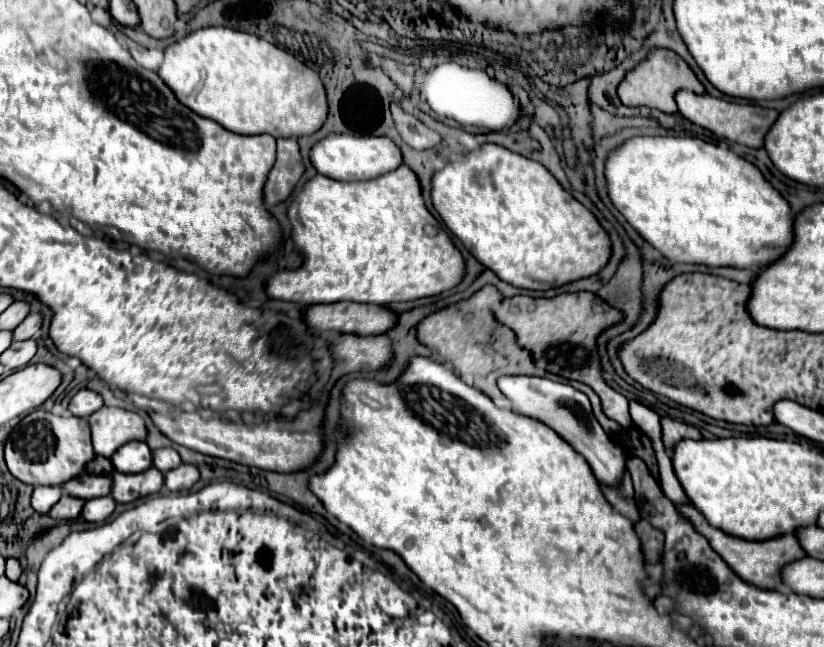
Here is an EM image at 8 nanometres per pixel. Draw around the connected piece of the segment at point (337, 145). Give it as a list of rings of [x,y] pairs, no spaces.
[[[328,134],[326,138],[318,140],[310,152],[308,158],[312,166],[334,180],[370,180],[374,176],[380,176],[380,172],[390,172],[402,164],[402,156],[398,146],[388,138],[376,138],[376,136],[350,136],[350,134]]]

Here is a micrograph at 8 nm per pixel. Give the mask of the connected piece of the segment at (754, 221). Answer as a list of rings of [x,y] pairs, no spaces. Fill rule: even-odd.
[[[634,136],[620,146],[612,148],[608,152],[608,158],[604,162],[604,176],[606,176],[606,190],[612,200],[612,204],[620,210],[620,214],[626,218],[626,222],[648,242],[652,244],[662,256],[666,256],[672,262],[686,262],[686,264],[706,264],[706,266],[734,266],[734,268],[752,268],[756,270],[758,264],[766,264],[766,260],[774,260],[774,256],[780,256],[790,242],[792,242],[792,214],[788,202],[770,186],[770,182],[760,174],[760,170],[734,154],[728,148],[704,142],[700,138],[692,136]]]

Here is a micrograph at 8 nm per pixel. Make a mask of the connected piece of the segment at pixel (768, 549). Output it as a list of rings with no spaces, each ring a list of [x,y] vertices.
[[[678,504],[676,510],[678,510],[686,520],[692,522],[694,530],[696,530],[698,534],[702,534],[702,536],[710,542],[710,546],[726,560],[726,564],[728,564],[742,580],[746,580],[746,582],[750,582],[750,584],[754,584],[754,586],[758,586],[758,588],[776,588],[776,586],[780,584],[780,568],[782,568],[784,564],[788,564],[788,562],[792,562],[792,560],[798,560],[798,558],[802,558],[802,556],[806,556],[804,550],[800,548],[800,544],[798,544],[798,540],[796,540],[794,534],[782,534],[782,536],[776,536],[776,538],[770,538],[770,540],[762,540],[762,542],[760,542],[760,540],[758,540],[758,542],[742,540],[742,538],[730,536],[730,534],[726,534],[726,532],[722,532],[722,530],[710,526],[710,524],[704,520],[704,516],[702,516],[692,504]]]

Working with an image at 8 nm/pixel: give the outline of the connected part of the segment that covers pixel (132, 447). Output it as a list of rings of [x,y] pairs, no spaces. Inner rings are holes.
[[[128,442],[122,448],[118,448],[118,452],[114,452],[112,464],[118,472],[144,472],[152,466],[152,450],[146,442]]]

